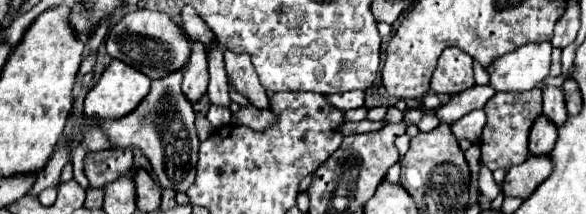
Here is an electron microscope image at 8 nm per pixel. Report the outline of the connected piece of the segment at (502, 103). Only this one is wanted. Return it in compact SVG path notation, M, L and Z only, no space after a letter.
M541 88L527 90L523 94L509 94L509 92L497 92L487 104L485 104L487 124L483 128L481 136L481 162L493 172L497 168L509 170L511 166L517 166L527 160L529 156L529 130L533 120L541 114Z

